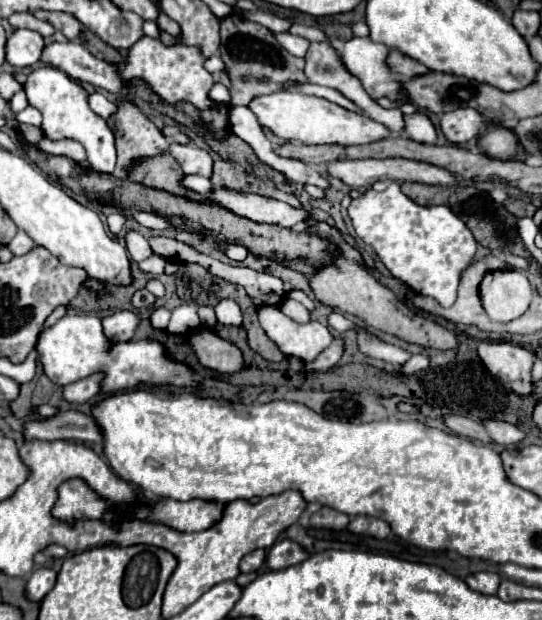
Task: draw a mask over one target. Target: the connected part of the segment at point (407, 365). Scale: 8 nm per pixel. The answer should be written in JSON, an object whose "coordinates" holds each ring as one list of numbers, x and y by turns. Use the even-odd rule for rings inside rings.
{"coordinates":[[416,354,416,356,412,356,410,360,406,360,406,362,400,366,400,372,402,372,404,376,410,376,410,374,420,372,420,370,424,370,424,368,428,368,428,358,422,356,422,354]]}

